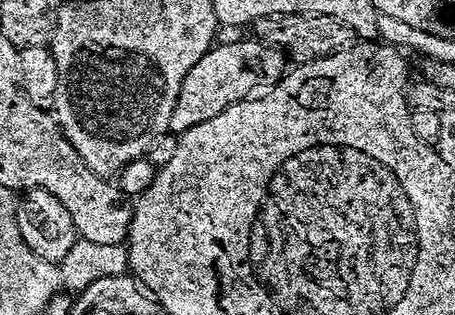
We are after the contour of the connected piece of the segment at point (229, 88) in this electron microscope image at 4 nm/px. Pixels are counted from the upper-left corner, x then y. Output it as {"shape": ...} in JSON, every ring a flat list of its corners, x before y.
{"shape":[[245,39,223,45,219,43,210,48,209,52,204,54,191,67,187,73,187,77,181,82,181,93,177,99,176,113,173,115,174,126,177,129,181,128,182,131,187,131,199,123,219,116,219,114,233,106,233,104,241,103,245,99,254,99,260,91,279,83,281,79,280,75,282,74,280,67,284,65,285,59,287,60,286,54,280,48,266,42,264,43]]}

